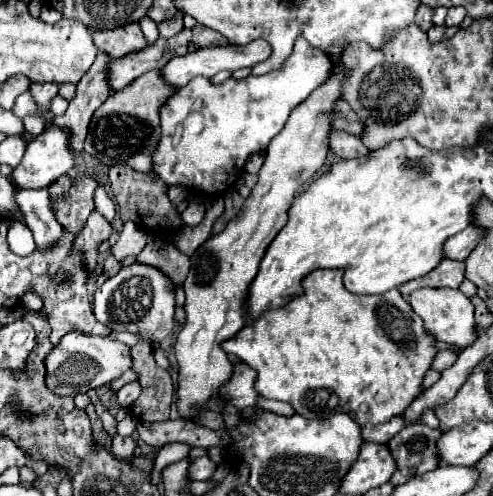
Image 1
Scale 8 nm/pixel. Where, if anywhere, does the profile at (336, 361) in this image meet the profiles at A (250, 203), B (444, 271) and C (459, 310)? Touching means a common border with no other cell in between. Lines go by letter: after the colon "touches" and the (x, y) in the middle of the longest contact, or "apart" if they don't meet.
A: touches (230, 338)
B: touches (401, 294)
C: touches (422, 319)

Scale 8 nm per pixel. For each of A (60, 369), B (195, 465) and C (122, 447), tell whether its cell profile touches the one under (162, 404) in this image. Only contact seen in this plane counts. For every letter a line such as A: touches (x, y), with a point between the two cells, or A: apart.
A: touches (131, 357)
B: apart
C: apart

